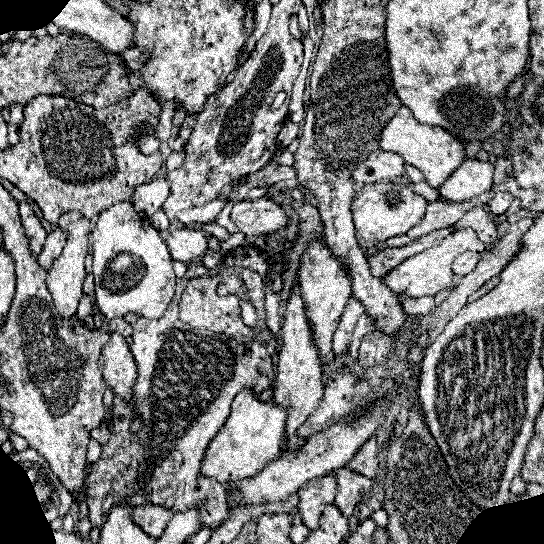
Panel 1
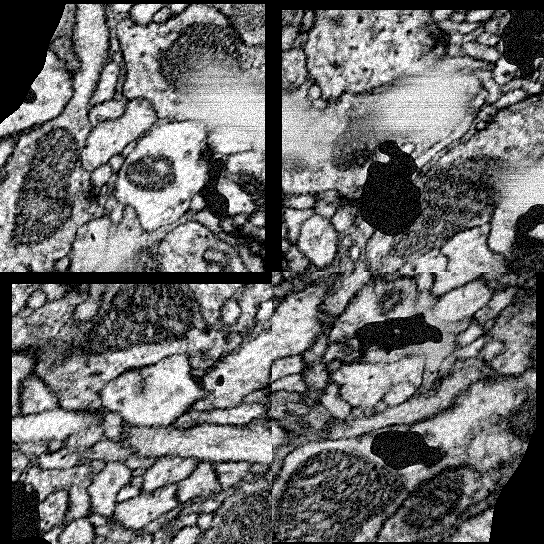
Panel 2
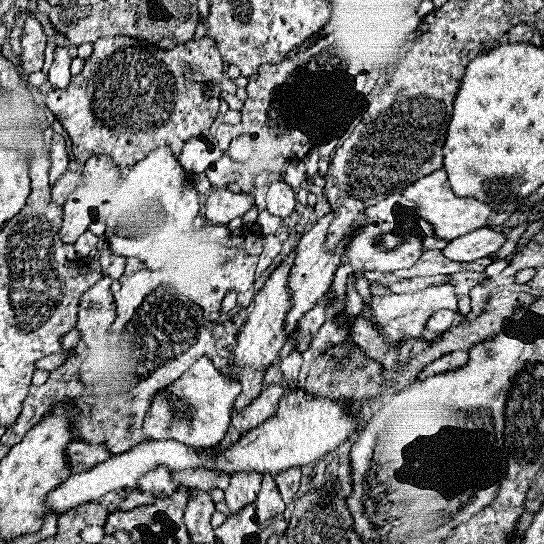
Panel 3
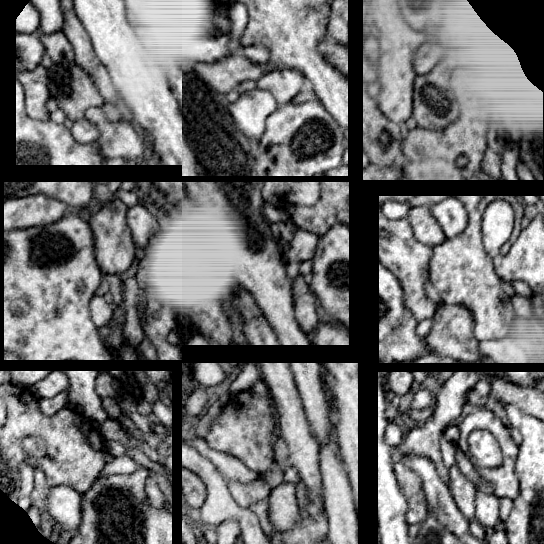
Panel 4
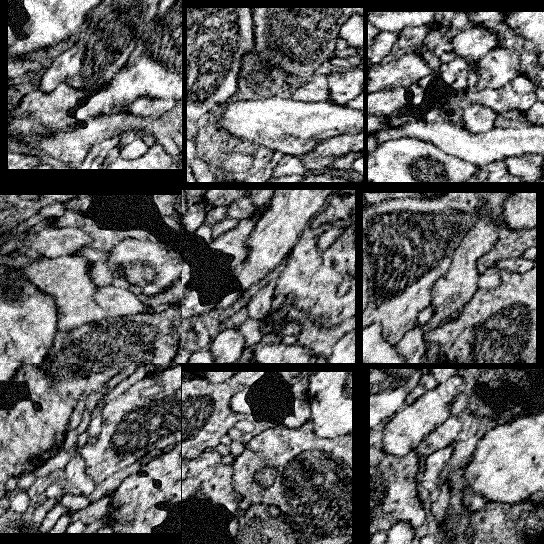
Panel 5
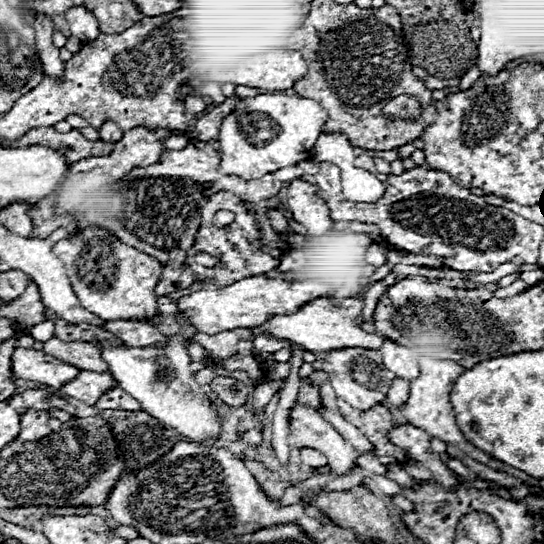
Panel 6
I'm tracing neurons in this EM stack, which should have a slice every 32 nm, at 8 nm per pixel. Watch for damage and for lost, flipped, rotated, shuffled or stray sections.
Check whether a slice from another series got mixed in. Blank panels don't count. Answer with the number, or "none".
4

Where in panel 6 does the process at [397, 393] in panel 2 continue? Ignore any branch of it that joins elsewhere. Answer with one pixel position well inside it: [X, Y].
[310, 458]

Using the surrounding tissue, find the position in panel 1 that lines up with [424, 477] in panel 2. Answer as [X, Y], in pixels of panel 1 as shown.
[543, 301]

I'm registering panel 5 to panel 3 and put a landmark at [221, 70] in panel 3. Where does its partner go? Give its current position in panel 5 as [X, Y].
[237, 464]

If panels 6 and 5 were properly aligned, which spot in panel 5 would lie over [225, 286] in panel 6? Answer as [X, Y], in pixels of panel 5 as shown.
[301, 231]

